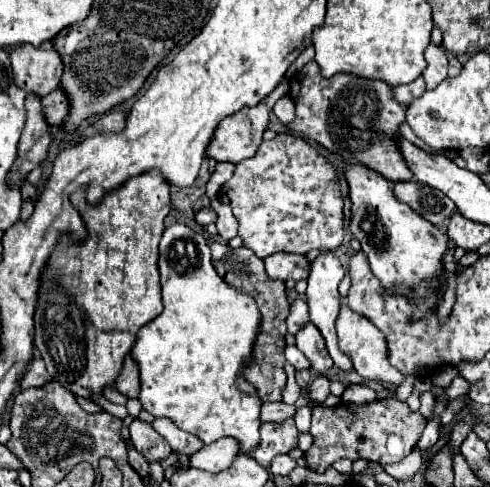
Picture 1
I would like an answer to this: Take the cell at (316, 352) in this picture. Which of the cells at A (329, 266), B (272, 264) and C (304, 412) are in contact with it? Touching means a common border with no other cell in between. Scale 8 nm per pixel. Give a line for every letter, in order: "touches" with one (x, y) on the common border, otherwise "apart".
A: touches (324, 341)
B: apart
C: apart

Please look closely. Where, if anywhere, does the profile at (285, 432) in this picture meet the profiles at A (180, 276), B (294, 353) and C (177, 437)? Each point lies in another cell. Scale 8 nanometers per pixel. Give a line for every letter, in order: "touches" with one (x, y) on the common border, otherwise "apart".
A: touches (259, 437)
B: apart
C: apart

